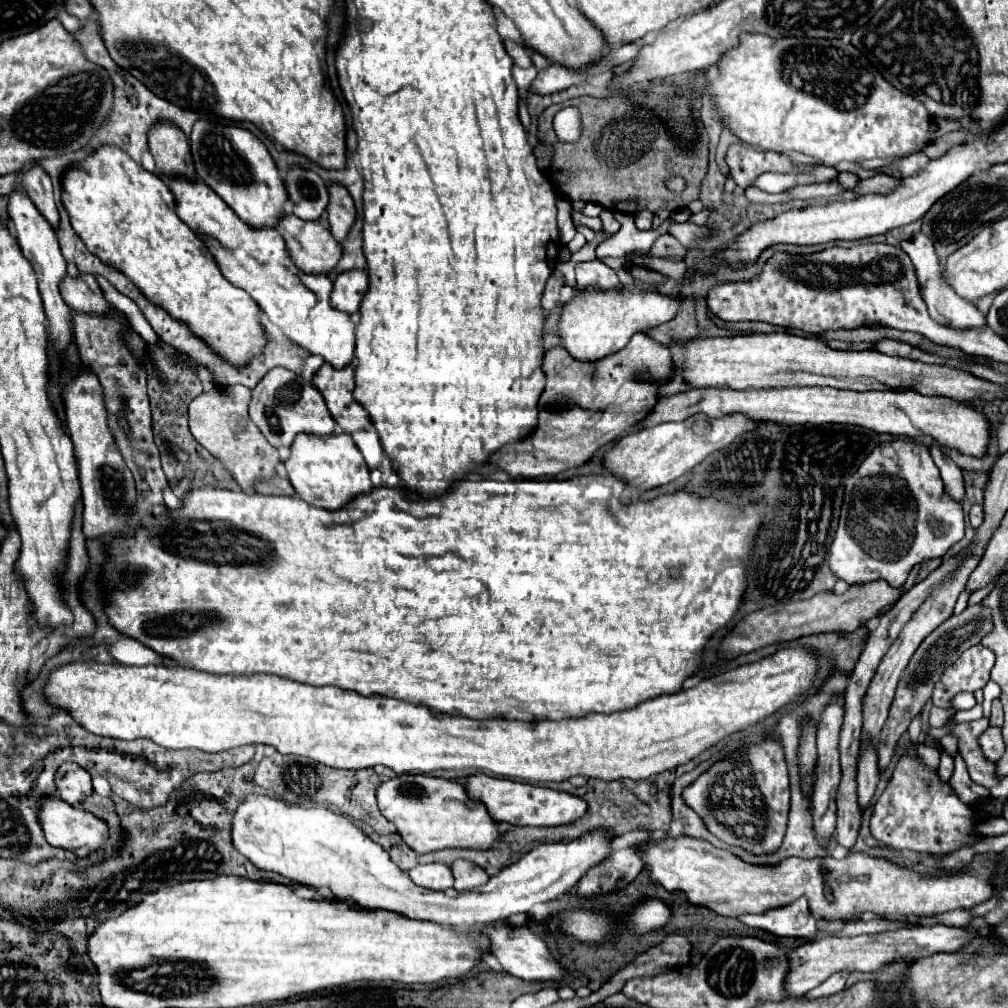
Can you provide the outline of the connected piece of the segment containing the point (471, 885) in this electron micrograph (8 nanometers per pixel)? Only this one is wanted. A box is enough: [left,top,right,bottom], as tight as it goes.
[451,859,489,891]

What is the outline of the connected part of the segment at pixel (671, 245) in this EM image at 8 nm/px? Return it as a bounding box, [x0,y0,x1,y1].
[651,233,687,261]

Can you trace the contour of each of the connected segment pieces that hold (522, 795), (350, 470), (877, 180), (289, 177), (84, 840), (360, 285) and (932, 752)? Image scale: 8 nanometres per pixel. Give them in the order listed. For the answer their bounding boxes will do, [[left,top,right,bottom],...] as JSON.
[[465,773,589,827],[285,433,373,511],[855,173,901,195],[283,167,329,221],[39,797,109,857],[331,269,369,313],[917,745,939,767]]

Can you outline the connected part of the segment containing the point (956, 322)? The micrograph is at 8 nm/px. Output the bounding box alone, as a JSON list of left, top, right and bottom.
[899,233,987,329]

